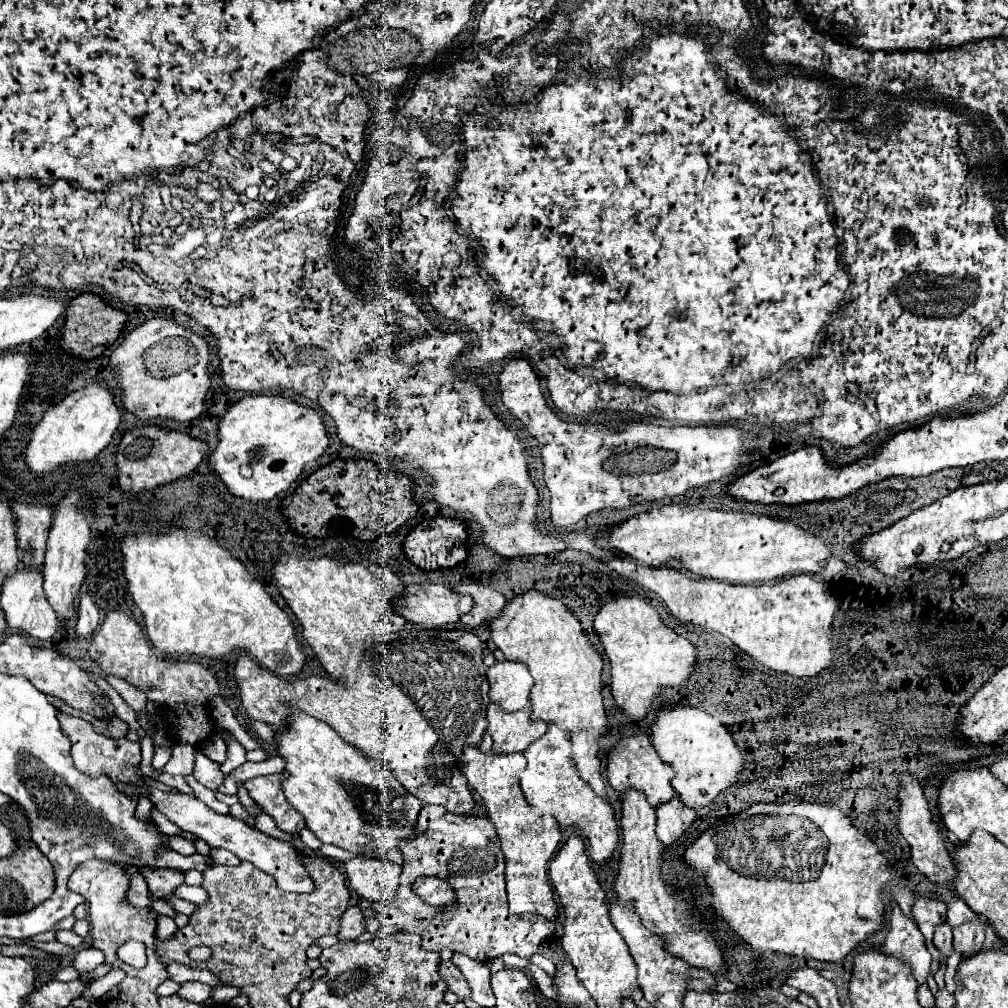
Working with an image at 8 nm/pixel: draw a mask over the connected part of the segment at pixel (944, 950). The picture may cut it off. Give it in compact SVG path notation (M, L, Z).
M945 924L943 928L937 928L935 930L935 936L933 936L933 944L937 946L937 950L941 952L941 956L943 956L943 960L947 962L947 958L951 956L951 952L953 952L953 934L951 934L951 926L949 924Z

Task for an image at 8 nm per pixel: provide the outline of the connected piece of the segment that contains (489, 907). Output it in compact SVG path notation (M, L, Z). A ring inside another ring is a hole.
M475 832L475 848L467 848L467 856L405 856L403 870L405 880L399 888L397 900L383 904L385 908L377 910L377 920L385 932L405 930L419 934L425 942L425 950L441 952L443 948L449 948L479 962L489 962L503 954L531 958L541 940L551 936L555 930L555 924L543 920L543 916L509 914L505 892L505 856L501 852L497 832ZM427 874L443 878L455 892L455 902L439 908L439 916L435 916L437 910L433 906L413 894L413 882Z

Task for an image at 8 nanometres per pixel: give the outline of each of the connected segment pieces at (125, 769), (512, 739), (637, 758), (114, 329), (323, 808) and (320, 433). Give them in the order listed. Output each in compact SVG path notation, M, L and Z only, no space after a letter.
M59 712L59 722L63 732L67 732L71 736L73 748L71 748L71 756L75 762L75 768L79 768L81 772L87 772L89 776L111 776L117 782L123 784L133 784L133 786L143 786L139 774L135 774L135 770L139 772L139 762L141 762L141 746L139 742L129 742L127 738L121 740L113 740L107 736L101 736L93 730L93 726L81 718L73 718L67 716L63 712Z
M489 704L487 722L489 734L493 738L493 752L507 754L507 752L525 752L525 748L541 738L547 732L545 724L533 724L529 718L531 708L519 712L503 712Z
M635 732L635 734L627 734L627 736L621 736L621 742L617 748L611 750L609 754L609 764L607 764L607 778L609 778L609 784L621 794L625 796L625 792L629 790L639 790L645 794L647 802L657 808L661 806L663 802L669 802L673 800L677 794L671 786L671 778L675 776L675 770L665 764L657 750L653 748L651 740L641 734L641 732Z
M79 294L77 298L73 298L67 306L67 314L65 314L65 324L59 330L61 338L59 338L59 348L71 356L79 356L83 360L93 360L97 358L105 348L109 348L111 344L115 344L115 340L121 336L121 330L127 322L127 314L121 310L111 308L109 304L105 304L99 296L95 294Z
M293 710L289 726L277 734L277 750L279 756L287 760L285 770L289 772L289 778L283 782L285 798L305 818L307 828L323 844L339 846L357 856L365 856L369 852L385 856L391 848L397 846L399 840L415 836L415 824L423 802L409 794L395 780L393 770L389 766L383 766L377 760L363 756L355 746L347 744L341 736L337 736L337 732L329 724L315 720L305 712Z
M247 396L235 402L217 426L219 444L209 456L209 468L235 498L261 502L285 492L307 462L317 460L329 446L319 412L283 396Z

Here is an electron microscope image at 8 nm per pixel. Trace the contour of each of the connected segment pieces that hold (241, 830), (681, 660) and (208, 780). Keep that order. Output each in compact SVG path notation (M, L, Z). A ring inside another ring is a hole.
M149 790L149 796L151 796L153 804L157 806L157 810L163 812L181 830L197 834L199 838L203 838L213 848L231 850L241 860L247 860L247 862L255 864L257 868L261 868L263 872L269 872L271 876L275 876L277 886L281 890L285 890L285 892L297 892L297 894L309 894L315 888L309 872L305 870L301 854L297 852L297 848L291 842L281 842L277 838L271 838L271 836L267 836L267 834L247 826L239 818L217 814L215 810L211 810L201 800L191 798L187 794L181 794L181 792L157 792L157 790Z
M631 596L613 598L595 616L595 632L601 638L603 652L607 654L609 664L611 664L613 698L615 698L617 706L625 714L629 714L629 718L633 722L641 722L647 718L647 712L651 710L651 706L657 700L661 690L677 690L679 694L683 694L683 690L687 688L687 680L693 674L695 664L697 664L697 648L689 640L685 640L683 636L675 634L669 626L665 626L661 622L657 610L649 602L639 600L639 598L631 598Z
M199 750L197 756L195 756L193 776L195 776L197 782L201 782L205 788L209 788L209 790L213 790L213 792L215 792L215 790L223 784L223 780L225 780L225 774L219 770L219 764L213 762L213 760L209 760L201 750Z

